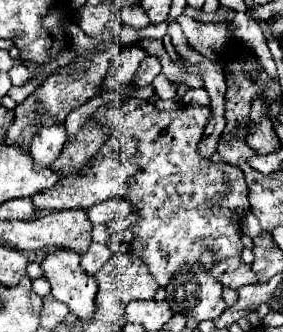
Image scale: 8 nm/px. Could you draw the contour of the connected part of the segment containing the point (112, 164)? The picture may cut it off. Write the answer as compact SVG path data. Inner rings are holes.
M131 98L131 104L123 104L123 100L107 102L91 116L91 120L97 124L113 130L95 158L89 160L83 172L61 178L50 189L31 196L31 200L37 210L51 212L91 208L107 198L125 198L133 206L133 214L139 216L137 222L131 224L135 240L129 244L129 254L147 264L159 286L169 284L171 276L181 268L181 264L201 262L203 268L213 268L227 256L241 256L241 222L253 212L249 204L249 188L239 168L201 158L199 144L205 136L209 116L211 110L207 106L183 104L175 110L157 110L141 98Z

